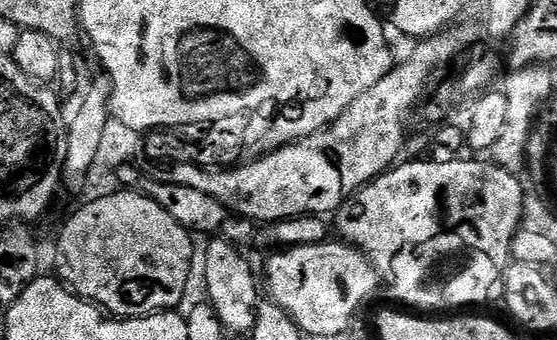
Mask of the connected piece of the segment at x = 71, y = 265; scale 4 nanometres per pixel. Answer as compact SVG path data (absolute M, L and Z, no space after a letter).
M121 190L82 206L58 236L57 279L82 299L118 318L152 316L156 312L177 309L177 304L186 296L186 287L190 284L190 263L194 260L194 244L187 228L152 197L141 192Z

